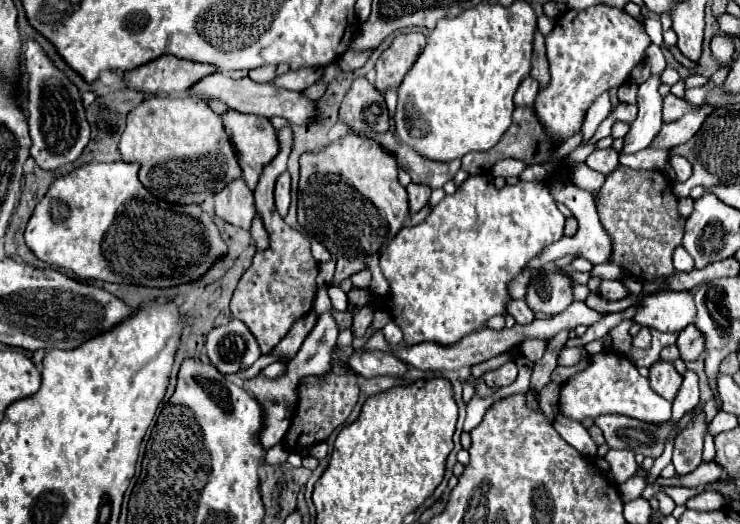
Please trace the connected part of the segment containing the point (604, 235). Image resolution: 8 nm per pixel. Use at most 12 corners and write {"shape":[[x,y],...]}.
{"shape":[[554,180],[550,194],[574,212],[578,232],[546,246],[528,263],[538,270],[566,254],[608,262],[612,240],[592,194],[570,180]]}

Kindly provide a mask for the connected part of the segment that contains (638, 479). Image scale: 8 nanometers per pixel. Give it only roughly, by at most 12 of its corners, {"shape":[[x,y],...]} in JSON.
{"shape":[[632,476],[620,484],[622,500],[634,500],[646,488],[642,476]]}

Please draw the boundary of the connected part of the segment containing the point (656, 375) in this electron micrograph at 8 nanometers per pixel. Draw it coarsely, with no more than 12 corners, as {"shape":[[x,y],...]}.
{"shape":[[656,360],[648,380],[666,400],[674,400],[682,376],[674,364]]}

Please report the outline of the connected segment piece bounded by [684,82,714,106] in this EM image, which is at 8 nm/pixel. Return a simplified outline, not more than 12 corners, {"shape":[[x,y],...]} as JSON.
{"shape":[[714,82],[702,88],[688,88],[684,94],[690,106],[704,102],[706,94],[714,88]]}

